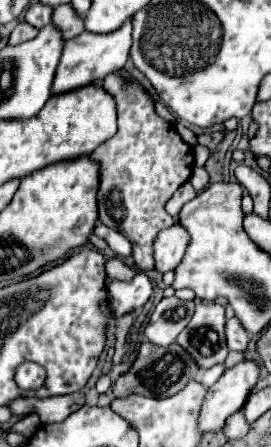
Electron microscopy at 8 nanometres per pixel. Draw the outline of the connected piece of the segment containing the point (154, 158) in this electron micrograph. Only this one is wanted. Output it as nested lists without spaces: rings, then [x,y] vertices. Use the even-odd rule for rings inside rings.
[[[110,74],[102,86],[116,102],[118,132],[90,154],[90,158],[100,166],[100,220],[132,240],[132,256],[140,270],[152,270],[154,236],[158,236],[166,224],[174,224],[174,218],[164,210],[164,204],[190,178],[194,152],[192,146],[180,138],[174,126],[156,114],[152,94],[136,78],[126,80],[124,76]]]

